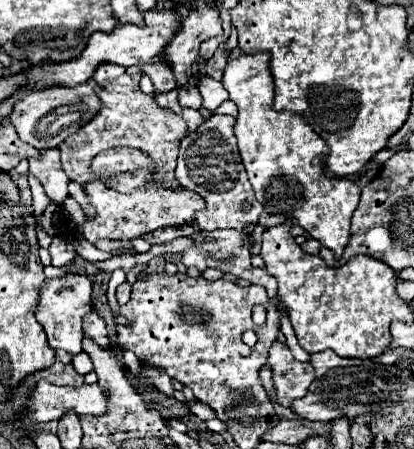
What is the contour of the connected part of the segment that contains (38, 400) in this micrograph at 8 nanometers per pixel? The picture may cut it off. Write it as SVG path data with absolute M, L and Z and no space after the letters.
M41 380L37 384L37 388L33 390L33 398L27 404L23 422L19 422L19 424L59 420L67 412L75 412L79 416L101 416L101 414L105 414L107 406L109 406L109 398L107 398L105 388L101 388L101 384L93 384L93 386L83 384L79 388L73 388L73 386L53 386L53 384L45 382L45 380Z

